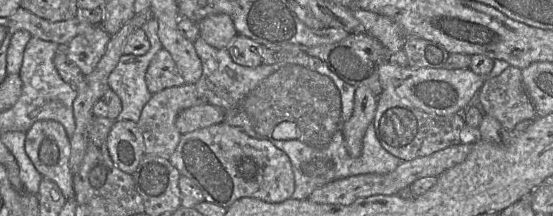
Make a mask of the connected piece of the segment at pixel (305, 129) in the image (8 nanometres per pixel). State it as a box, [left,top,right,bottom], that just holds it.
[194,37,402,199]

